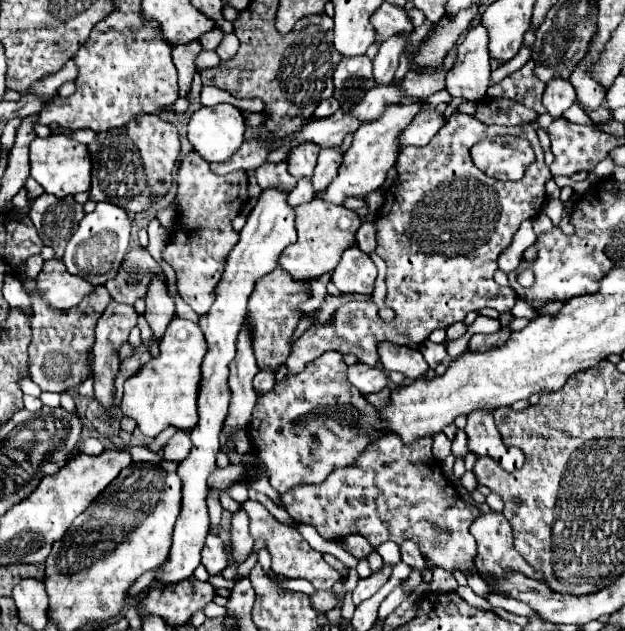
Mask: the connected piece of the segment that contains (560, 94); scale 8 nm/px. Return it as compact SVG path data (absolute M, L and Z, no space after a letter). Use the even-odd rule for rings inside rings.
M555 78L555 82L549 82L545 88L543 106L547 114L551 114L553 118L561 118L563 112L575 102L575 98L577 94L571 82L563 82L561 78Z

